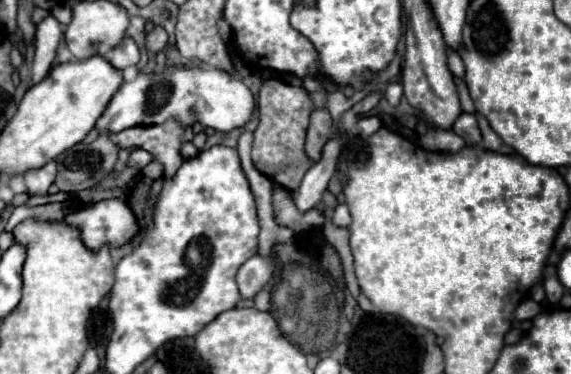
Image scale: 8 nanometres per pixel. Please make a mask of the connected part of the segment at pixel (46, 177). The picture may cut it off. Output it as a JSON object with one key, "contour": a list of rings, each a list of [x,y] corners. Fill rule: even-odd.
{"contour":[[[47,162],[43,168],[39,170],[29,170],[23,174],[25,178],[25,186],[29,190],[31,196],[47,196],[49,186],[55,182],[55,174],[57,174],[57,166],[55,162]]]}

